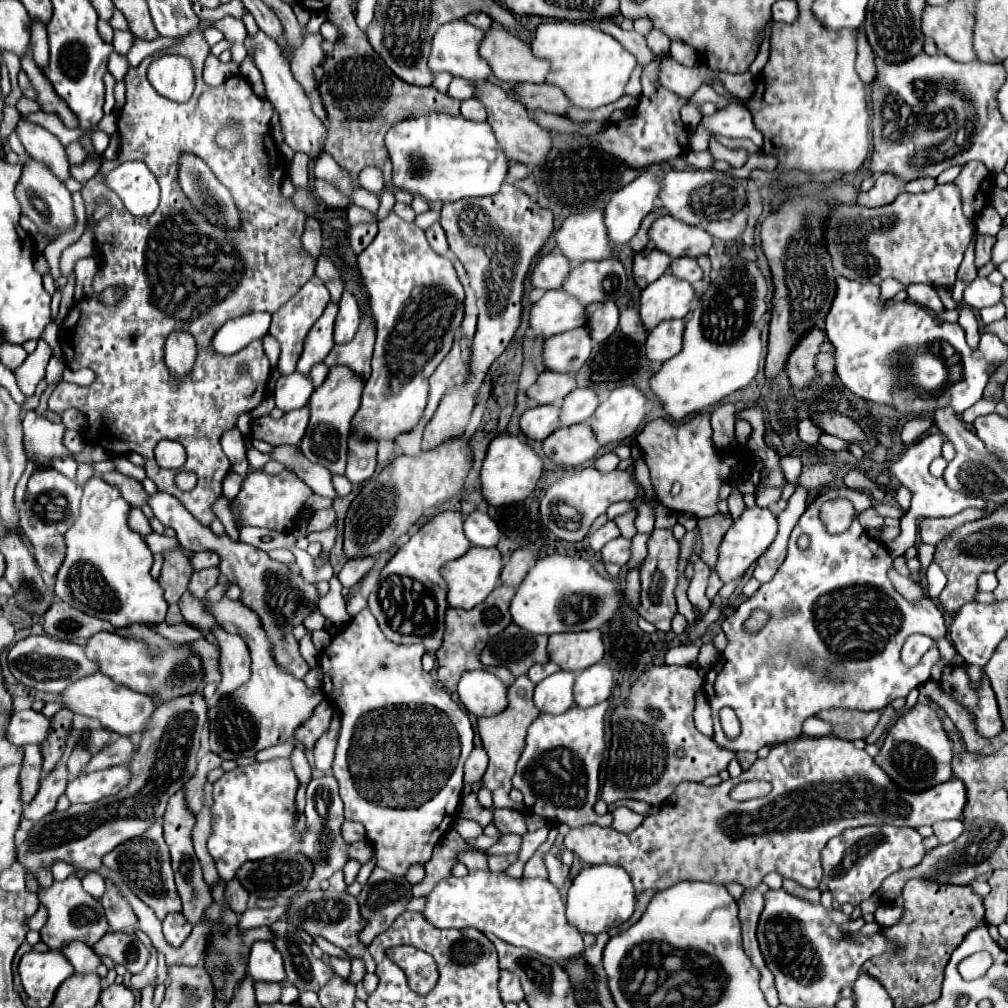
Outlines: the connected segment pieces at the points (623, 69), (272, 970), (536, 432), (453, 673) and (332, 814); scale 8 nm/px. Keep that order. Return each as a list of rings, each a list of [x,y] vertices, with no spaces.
[[[543,23],[537,27],[531,49],[537,57],[543,57],[551,65],[547,83],[557,85],[569,97],[573,107],[589,111],[621,99],[629,75],[637,65],[633,53],[629,53],[619,41],[615,41],[615,37],[591,27],[589,23]]]
[[[255,941],[251,945],[247,971],[253,977],[253,981],[281,983],[285,979],[283,957],[281,957],[281,953],[277,953],[277,949],[271,941]]]
[[[539,405],[539,407],[527,409],[519,419],[519,427],[527,439],[543,441],[559,427],[559,407]]]
[[[499,585],[497,589],[493,589],[493,593],[489,593],[489,597],[473,607],[471,611],[463,611],[463,609],[447,609],[445,615],[445,637],[443,637],[443,645],[441,649],[435,651],[437,657],[437,679],[443,683],[443,687],[447,691],[455,691],[459,677],[463,671],[471,671],[471,669],[485,669],[479,661],[481,649],[487,645],[487,641],[501,633],[509,623],[511,623],[511,613],[509,613],[509,603],[515,595],[513,587],[507,585]]]
[[[333,775],[315,777],[307,785],[307,831],[305,839],[301,841],[301,853],[305,853],[315,865],[315,879],[329,879],[337,869],[345,867],[347,863],[347,843],[341,837],[341,823],[343,819],[343,801],[339,797],[339,785]]]

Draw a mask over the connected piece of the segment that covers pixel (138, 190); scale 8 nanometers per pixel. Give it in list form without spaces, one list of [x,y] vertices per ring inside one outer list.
[[[129,161],[105,175],[107,187],[117,193],[131,215],[149,217],[159,207],[159,185],[143,161]]]

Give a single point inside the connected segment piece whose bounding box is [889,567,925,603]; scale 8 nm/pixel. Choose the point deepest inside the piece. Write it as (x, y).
(911, 591)

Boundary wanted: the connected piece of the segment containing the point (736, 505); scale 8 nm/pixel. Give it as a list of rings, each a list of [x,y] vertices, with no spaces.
[[[733,491],[729,497],[727,497],[727,507],[729,507],[729,513],[733,515],[733,519],[737,519],[743,509],[745,509],[745,503],[743,503],[743,495],[739,491]]]

